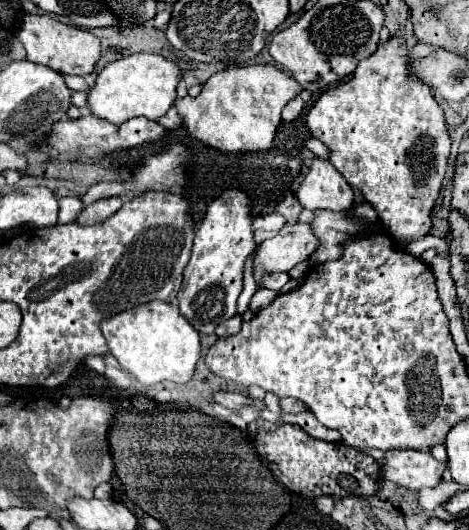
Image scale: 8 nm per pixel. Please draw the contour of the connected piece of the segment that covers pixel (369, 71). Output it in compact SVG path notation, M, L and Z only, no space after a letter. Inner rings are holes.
M391 38L389 42L381 42L375 54L359 62L353 78L325 90L319 96L309 110L305 124L311 136L329 148L329 160L341 172L347 184L355 186L365 200L375 206L383 226L395 240L409 244L429 234L433 228L431 214L447 172L451 140L447 134L445 114L435 102L429 86L409 76L405 40Z

